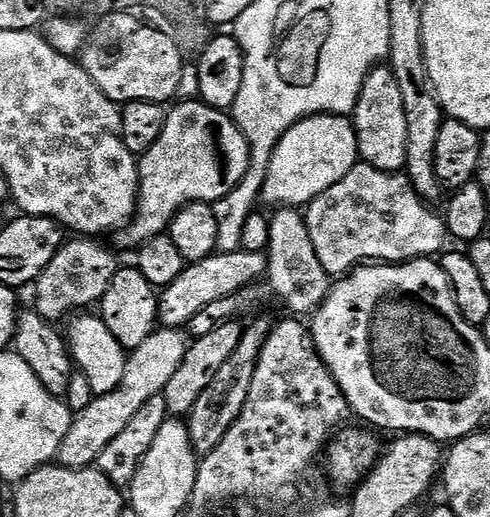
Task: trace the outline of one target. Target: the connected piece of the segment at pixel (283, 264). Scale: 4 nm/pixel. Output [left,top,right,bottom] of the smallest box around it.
[266,207,332,315]

